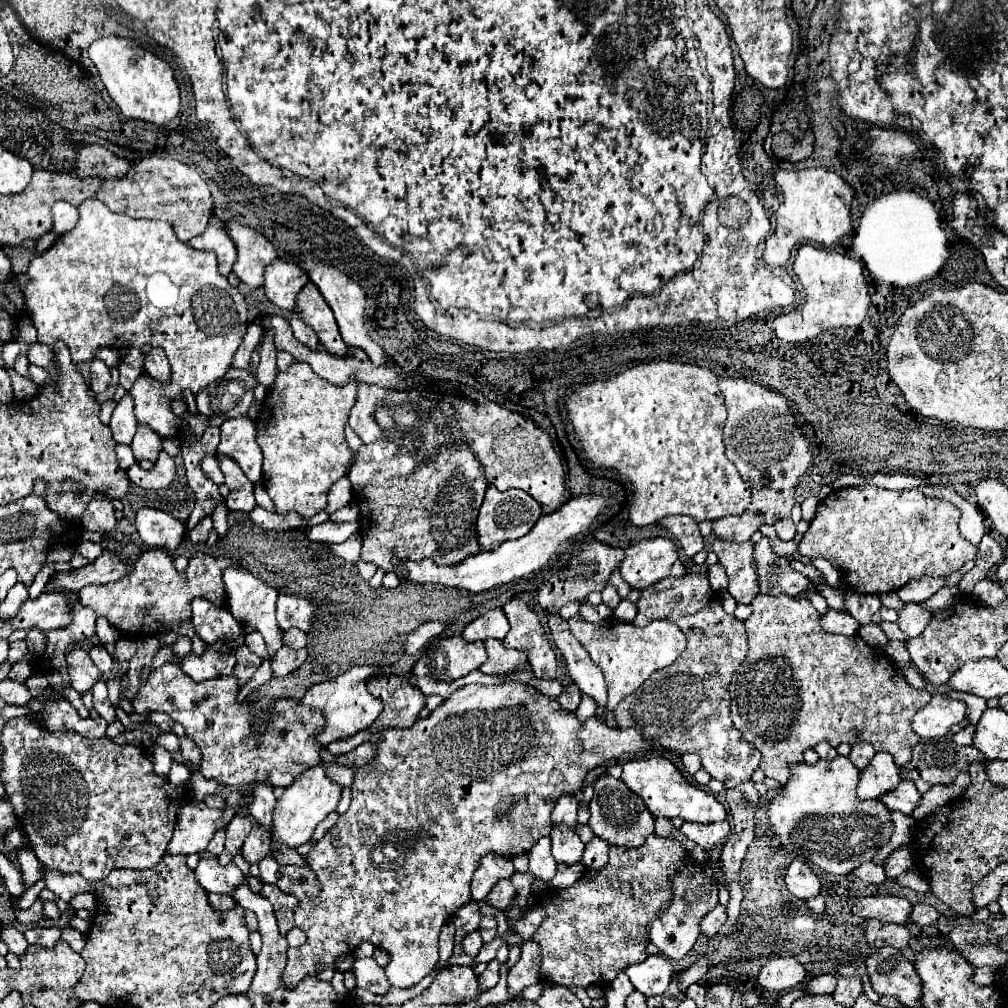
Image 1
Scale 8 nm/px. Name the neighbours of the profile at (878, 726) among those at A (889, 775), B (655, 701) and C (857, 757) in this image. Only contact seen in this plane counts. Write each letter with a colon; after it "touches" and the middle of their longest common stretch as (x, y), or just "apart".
A: touches (891, 755)
B: touches (729, 698)
C: touches (868, 742)

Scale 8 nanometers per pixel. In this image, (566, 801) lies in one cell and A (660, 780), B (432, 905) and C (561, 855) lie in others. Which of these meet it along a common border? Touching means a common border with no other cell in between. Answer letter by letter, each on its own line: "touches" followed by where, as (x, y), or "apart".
A: apart
B: touches (555, 804)
C: touches (564, 824)

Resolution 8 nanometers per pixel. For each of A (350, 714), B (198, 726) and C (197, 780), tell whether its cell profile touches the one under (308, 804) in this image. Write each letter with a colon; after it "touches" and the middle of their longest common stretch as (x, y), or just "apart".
A: apart
B: touches (302, 773)
C: apart

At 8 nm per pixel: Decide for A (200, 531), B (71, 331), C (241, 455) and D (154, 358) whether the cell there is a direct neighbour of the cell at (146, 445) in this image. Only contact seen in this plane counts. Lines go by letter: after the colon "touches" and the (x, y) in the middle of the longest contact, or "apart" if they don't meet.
A: apart
B: touches (151, 429)
C: apart
D: apart

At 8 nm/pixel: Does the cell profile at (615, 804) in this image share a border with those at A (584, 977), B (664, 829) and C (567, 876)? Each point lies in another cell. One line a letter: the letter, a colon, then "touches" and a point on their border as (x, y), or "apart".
A: touches (631, 847)
B: touches (654, 824)
C: apart

